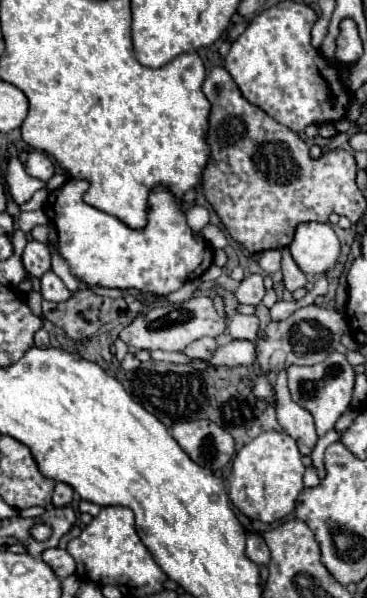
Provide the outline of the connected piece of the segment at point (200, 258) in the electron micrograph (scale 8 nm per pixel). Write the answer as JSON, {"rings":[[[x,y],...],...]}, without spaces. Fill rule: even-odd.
{"rings":[[[69,178],[61,188],[49,192],[43,210],[55,216],[53,226],[59,234],[59,254],[69,264],[75,278],[91,286],[139,288],[153,294],[171,294],[213,264],[213,248],[199,238],[185,222],[185,210],[167,186],[155,186],[147,200],[145,228],[129,228],[119,218],[83,202],[89,182]]]}

